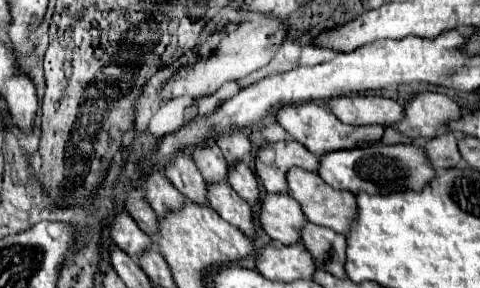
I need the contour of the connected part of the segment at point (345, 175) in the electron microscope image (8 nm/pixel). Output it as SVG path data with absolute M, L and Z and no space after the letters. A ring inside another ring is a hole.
M372 145L372 147L352 147L338 149L326 155L320 155L318 175L334 189L346 191L366 191L366 193L394 193L414 189L420 191L430 179L436 177L436 171L430 167L422 147L414 145Z

